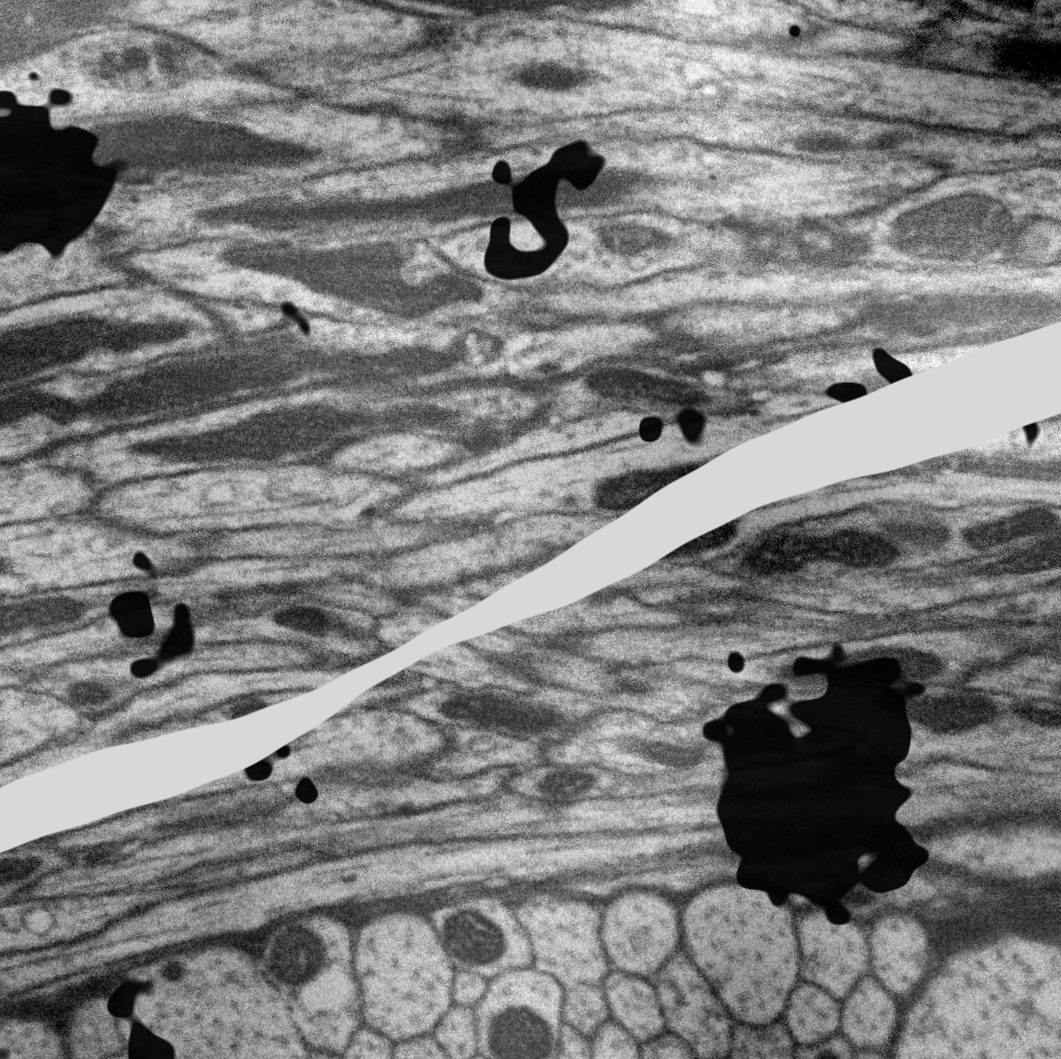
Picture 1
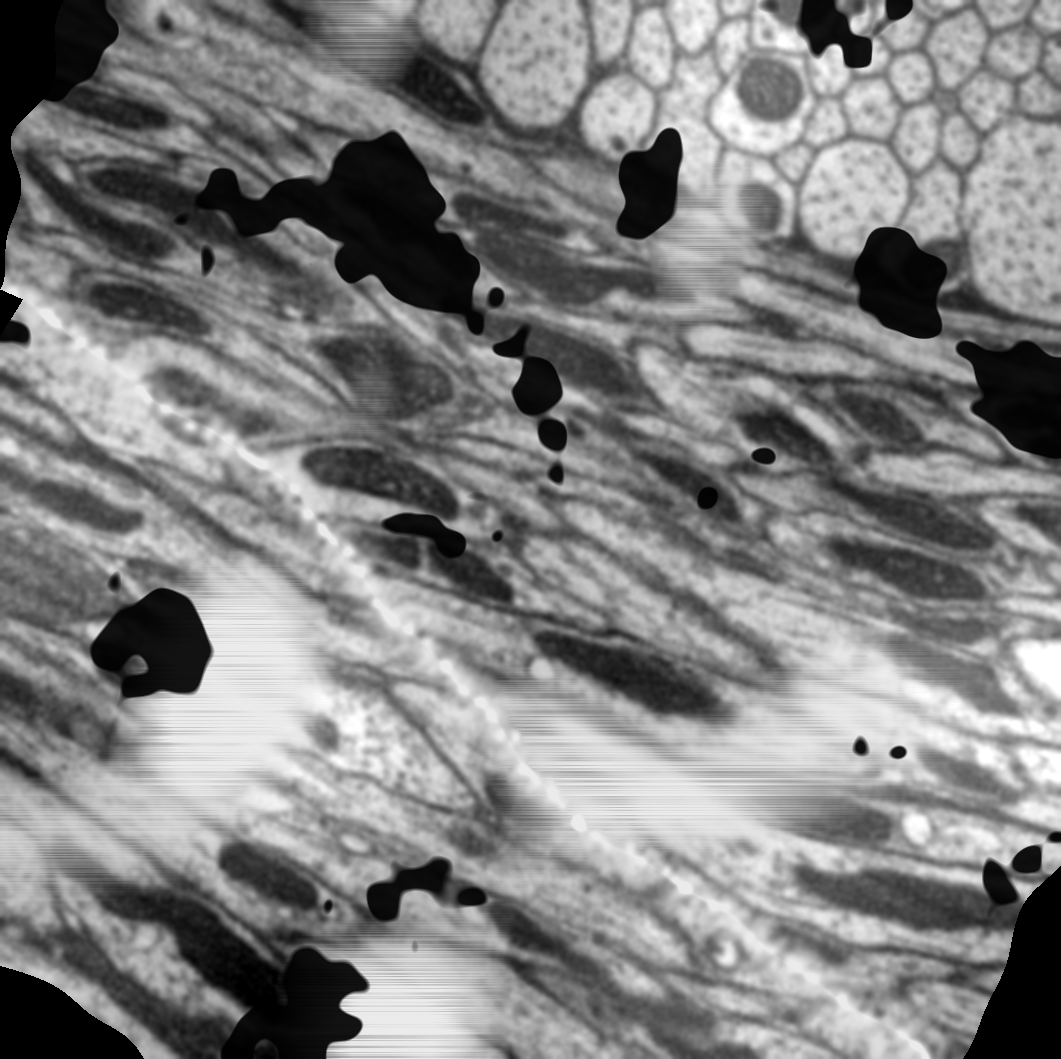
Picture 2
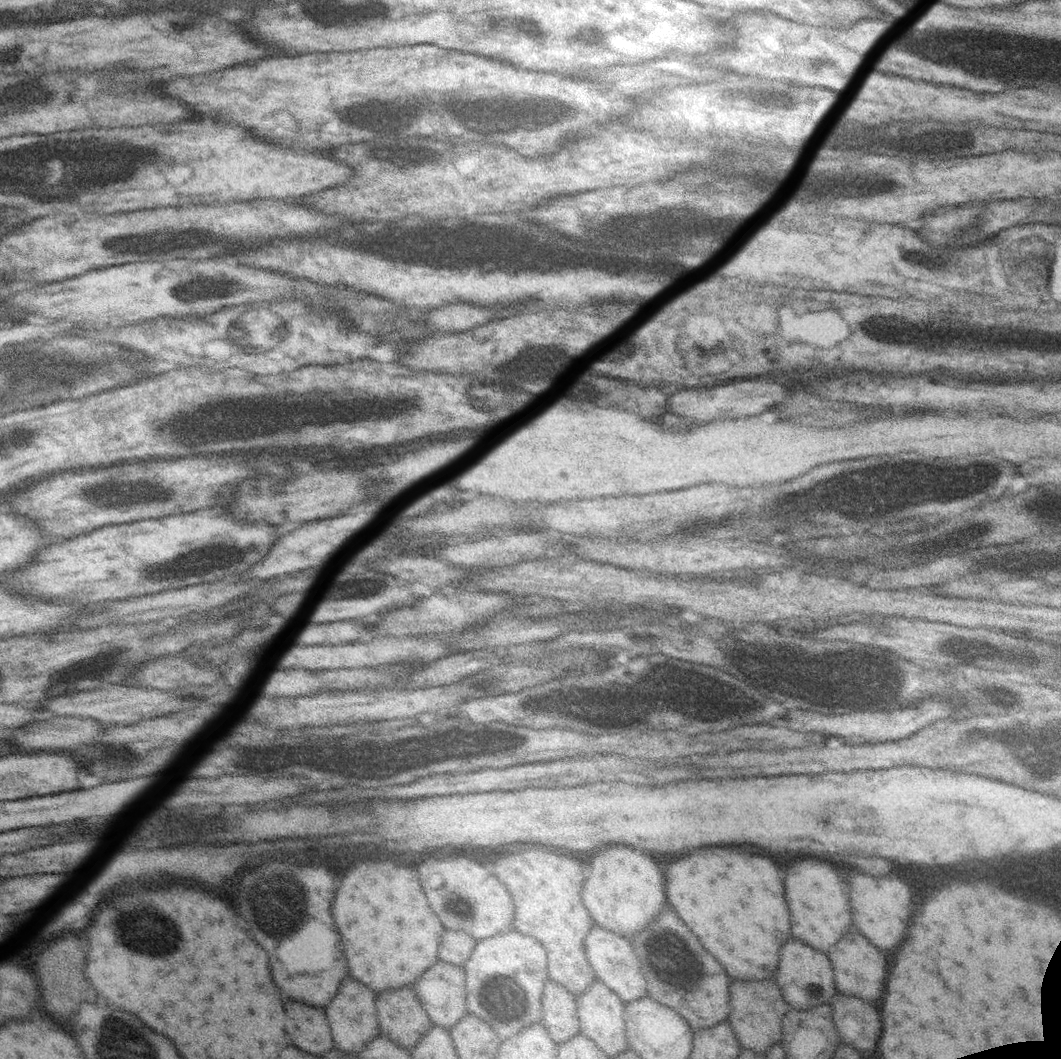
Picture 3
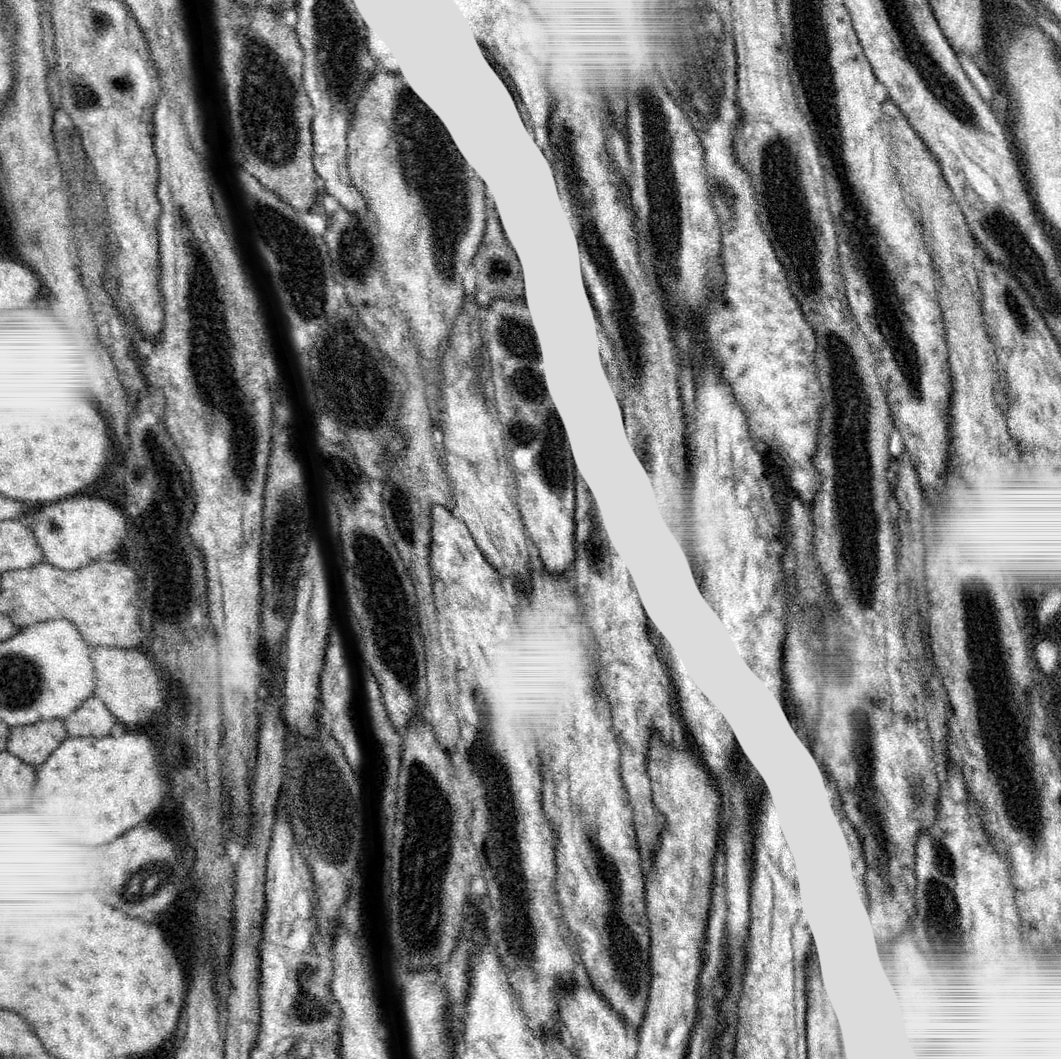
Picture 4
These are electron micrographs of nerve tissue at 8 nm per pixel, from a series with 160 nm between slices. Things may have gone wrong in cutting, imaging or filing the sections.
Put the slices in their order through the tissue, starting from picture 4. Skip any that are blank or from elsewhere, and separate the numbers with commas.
4, 2, 1, 3

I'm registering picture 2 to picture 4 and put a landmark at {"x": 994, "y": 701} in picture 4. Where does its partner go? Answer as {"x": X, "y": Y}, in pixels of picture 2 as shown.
{"x": 611, "y": 1006}

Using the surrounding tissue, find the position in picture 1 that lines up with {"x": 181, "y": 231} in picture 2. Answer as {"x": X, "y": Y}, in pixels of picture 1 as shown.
{"x": 978, "y": 651}

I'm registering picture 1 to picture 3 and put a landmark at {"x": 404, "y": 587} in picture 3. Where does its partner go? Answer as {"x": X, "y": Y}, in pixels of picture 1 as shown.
{"x": 412, "y": 589}

